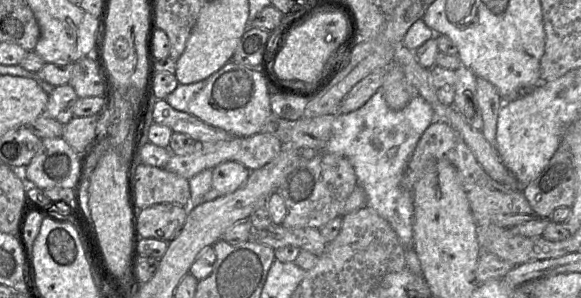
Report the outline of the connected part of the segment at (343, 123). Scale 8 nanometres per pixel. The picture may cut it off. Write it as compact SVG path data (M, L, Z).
M379 89L359 109L335 115L332 123L332 135L321 151L346 157L351 162L357 184L365 191L366 206L374 209L390 224L404 249L413 247L414 219L413 197L405 186L404 171L420 137L434 120L435 114L431 105L420 95L412 98L405 108L396 111L388 107L383 92Z

